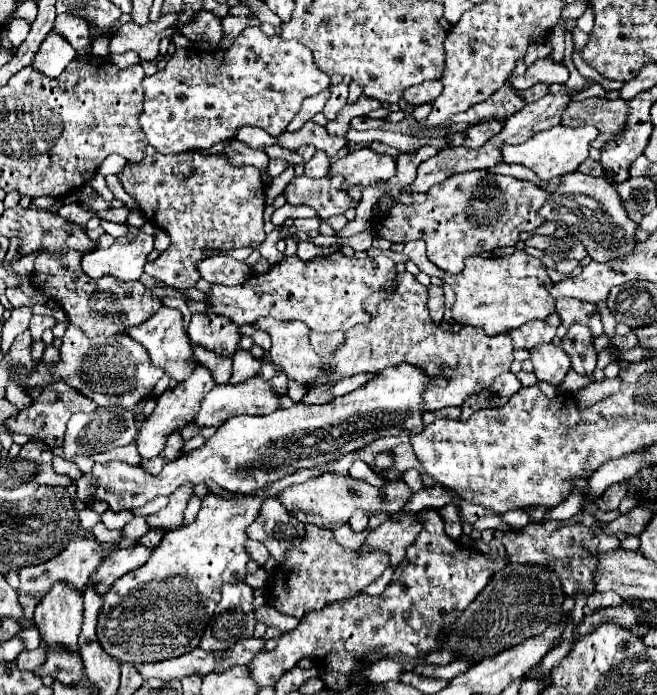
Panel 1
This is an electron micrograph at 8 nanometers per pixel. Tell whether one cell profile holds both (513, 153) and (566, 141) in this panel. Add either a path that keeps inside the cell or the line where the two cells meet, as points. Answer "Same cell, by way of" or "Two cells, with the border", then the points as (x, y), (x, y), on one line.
Same cell, by way of (540, 150)

